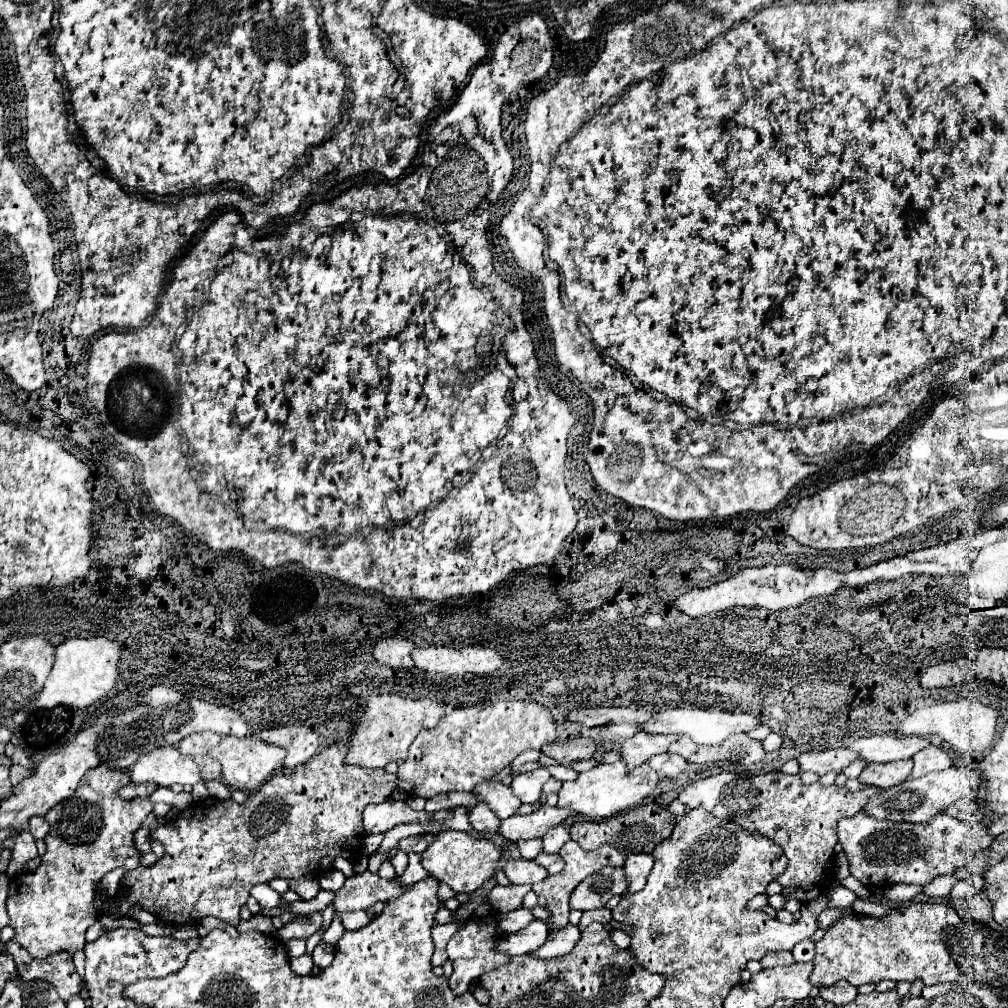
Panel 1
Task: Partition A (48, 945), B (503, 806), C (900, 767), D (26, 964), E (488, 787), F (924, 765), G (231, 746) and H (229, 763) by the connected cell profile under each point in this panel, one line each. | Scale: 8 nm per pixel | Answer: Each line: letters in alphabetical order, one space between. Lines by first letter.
A
B E
C
D
F
G H

